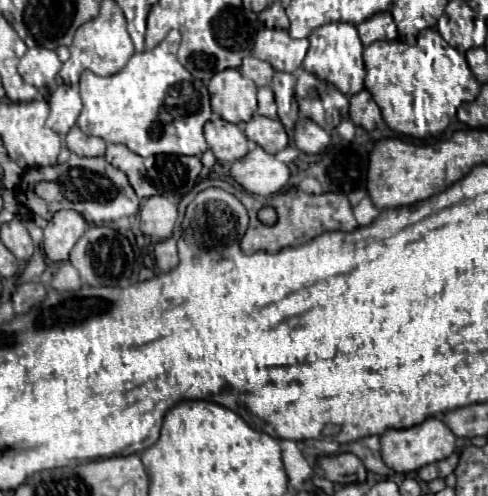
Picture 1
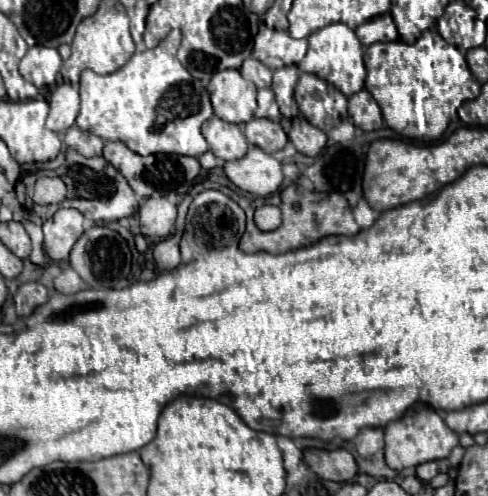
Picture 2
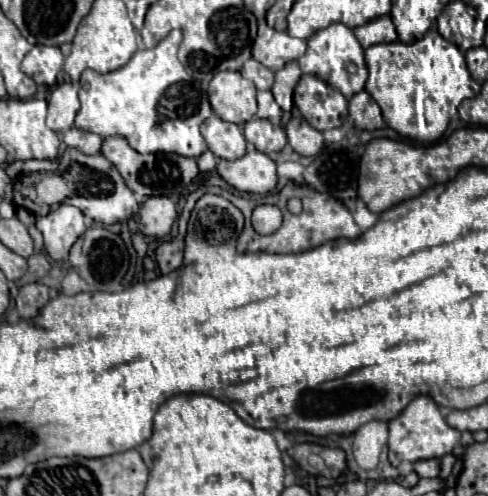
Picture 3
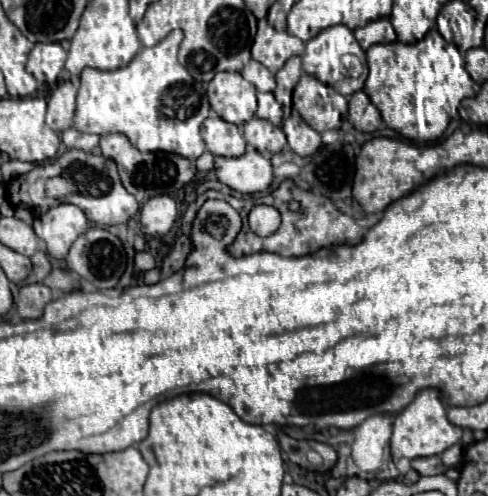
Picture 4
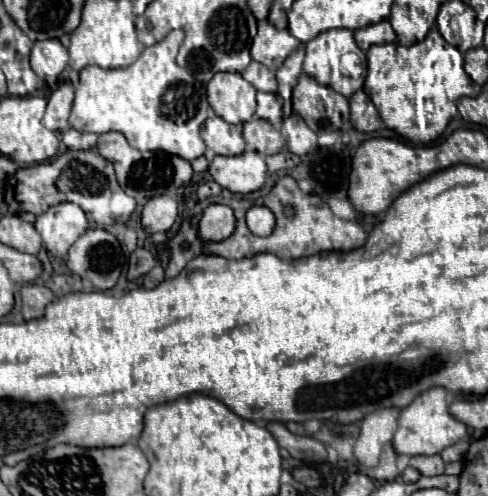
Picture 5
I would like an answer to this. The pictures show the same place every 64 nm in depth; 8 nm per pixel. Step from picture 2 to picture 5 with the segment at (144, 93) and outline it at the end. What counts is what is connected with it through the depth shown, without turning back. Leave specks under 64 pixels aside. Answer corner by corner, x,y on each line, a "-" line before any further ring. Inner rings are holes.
172,30
162,42
146,48
142,56
126,66
126,68
116,68
116,70
104,70
100,66
86,66
80,70
80,84
76,88
72,112
70,112
70,126
78,132
94,132
94,134
104,134
104,132
122,132
134,148
140,150
164,150
168,154
176,154
188,162
194,158
202,156
206,146
200,138
200,126
208,118
208,102
206,98
200,96
194,84
194,76
188,74
184,68
176,64
176,54
178,46
184,40
182,30

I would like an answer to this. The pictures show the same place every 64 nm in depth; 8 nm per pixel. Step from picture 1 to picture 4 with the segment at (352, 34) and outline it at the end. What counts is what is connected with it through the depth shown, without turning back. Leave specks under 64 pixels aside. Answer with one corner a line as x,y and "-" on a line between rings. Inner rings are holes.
330,26
330,28
322,30
318,36
314,36
312,40
306,42
306,48
304,48
304,54
302,54
302,70
304,70
306,74
310,74
310,76
316,76
322,84
332,86
334,90
338,90
340,94
344,94
344,96
348,98
348,96
352,96
354,92
362,90
364,80
366,80
366,72
364,72
358,80
342,76
342,74
340,74
340,58
342,58
342,54
356,54
356,56
362,60
362,64
366,64
364,50
362,50
360,44
356,42
352,30
346,28
346,26

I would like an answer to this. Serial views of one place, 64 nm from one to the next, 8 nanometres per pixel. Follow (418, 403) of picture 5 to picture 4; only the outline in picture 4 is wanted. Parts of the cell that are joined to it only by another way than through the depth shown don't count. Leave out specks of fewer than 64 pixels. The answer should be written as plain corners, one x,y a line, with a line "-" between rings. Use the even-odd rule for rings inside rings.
426,388
422,392
418,392
418,396
412,400
412,404
408,404
408,408
404,408
396,420
394,420
394,432
392,432
392,458
420,458
420,456
438,456
442,454
446,448
458,444
462,438
462,428
452,424
446,418
446,408
442,404
440,398
440,390
436,388

